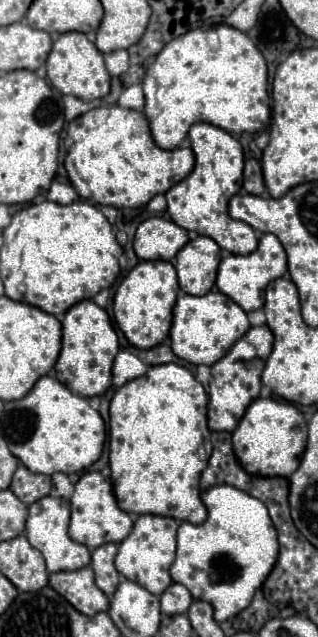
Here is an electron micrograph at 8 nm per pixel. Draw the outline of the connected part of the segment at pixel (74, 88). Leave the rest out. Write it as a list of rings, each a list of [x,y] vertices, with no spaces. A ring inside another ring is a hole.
[[[62,33],[48,55],[46,61],[48,79],[62,95],[74,95],[82,101],[94,101],[108,95],[110,91],[110,73],[104,67],[104,55],[96,49],[84,33]]]

